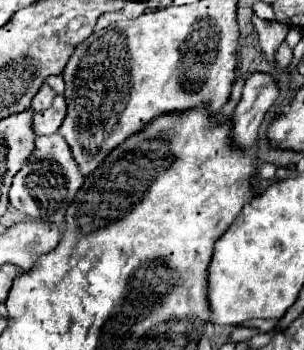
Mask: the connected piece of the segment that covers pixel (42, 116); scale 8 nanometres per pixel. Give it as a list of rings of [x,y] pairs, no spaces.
[[[56,96],[52,106],[48,110],[42,110],[42,112],[34,114],[34,118],[32,118],[34,134],[42,136],[42,134],[54,134],[54,132],[58,132],[58,126],[62,124],[64,116],[66,116],[64,96]]]

